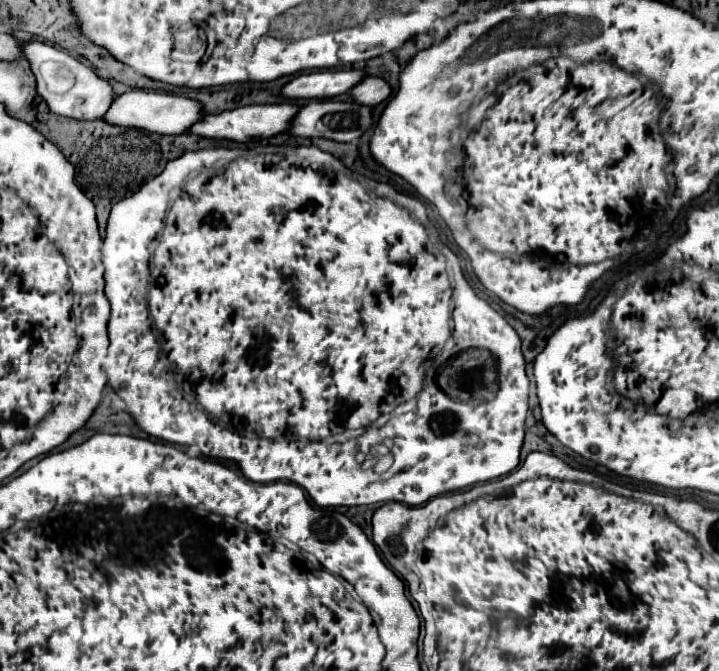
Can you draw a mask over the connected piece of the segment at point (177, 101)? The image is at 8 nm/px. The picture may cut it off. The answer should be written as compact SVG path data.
M135 90L135 92L125 92L119 98L115 98L113 106L103 116L103 120L109 124L117 124L117 126L133 126L133 128L141 128L147 132L177 136L177 134L189 132L189 126L193 126L193 122L199 122L203 116L205 116L203 104L197 100L171 96L171 94L159 94L159 92Z

